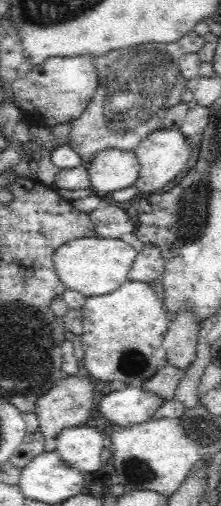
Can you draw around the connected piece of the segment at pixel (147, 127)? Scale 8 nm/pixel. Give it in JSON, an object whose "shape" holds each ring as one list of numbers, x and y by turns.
{"shape":[[191,31,169,44,143,43,95,59,99,88,82,116,71,122,68,137,68,145,81,156,83,167,88,169,99,151,109,148,134,151,147,136,164,129,165,113,182,102,181,95,186,91,187,81,180,72,180,60,185,54,197,53,203,43,204,37]]}

